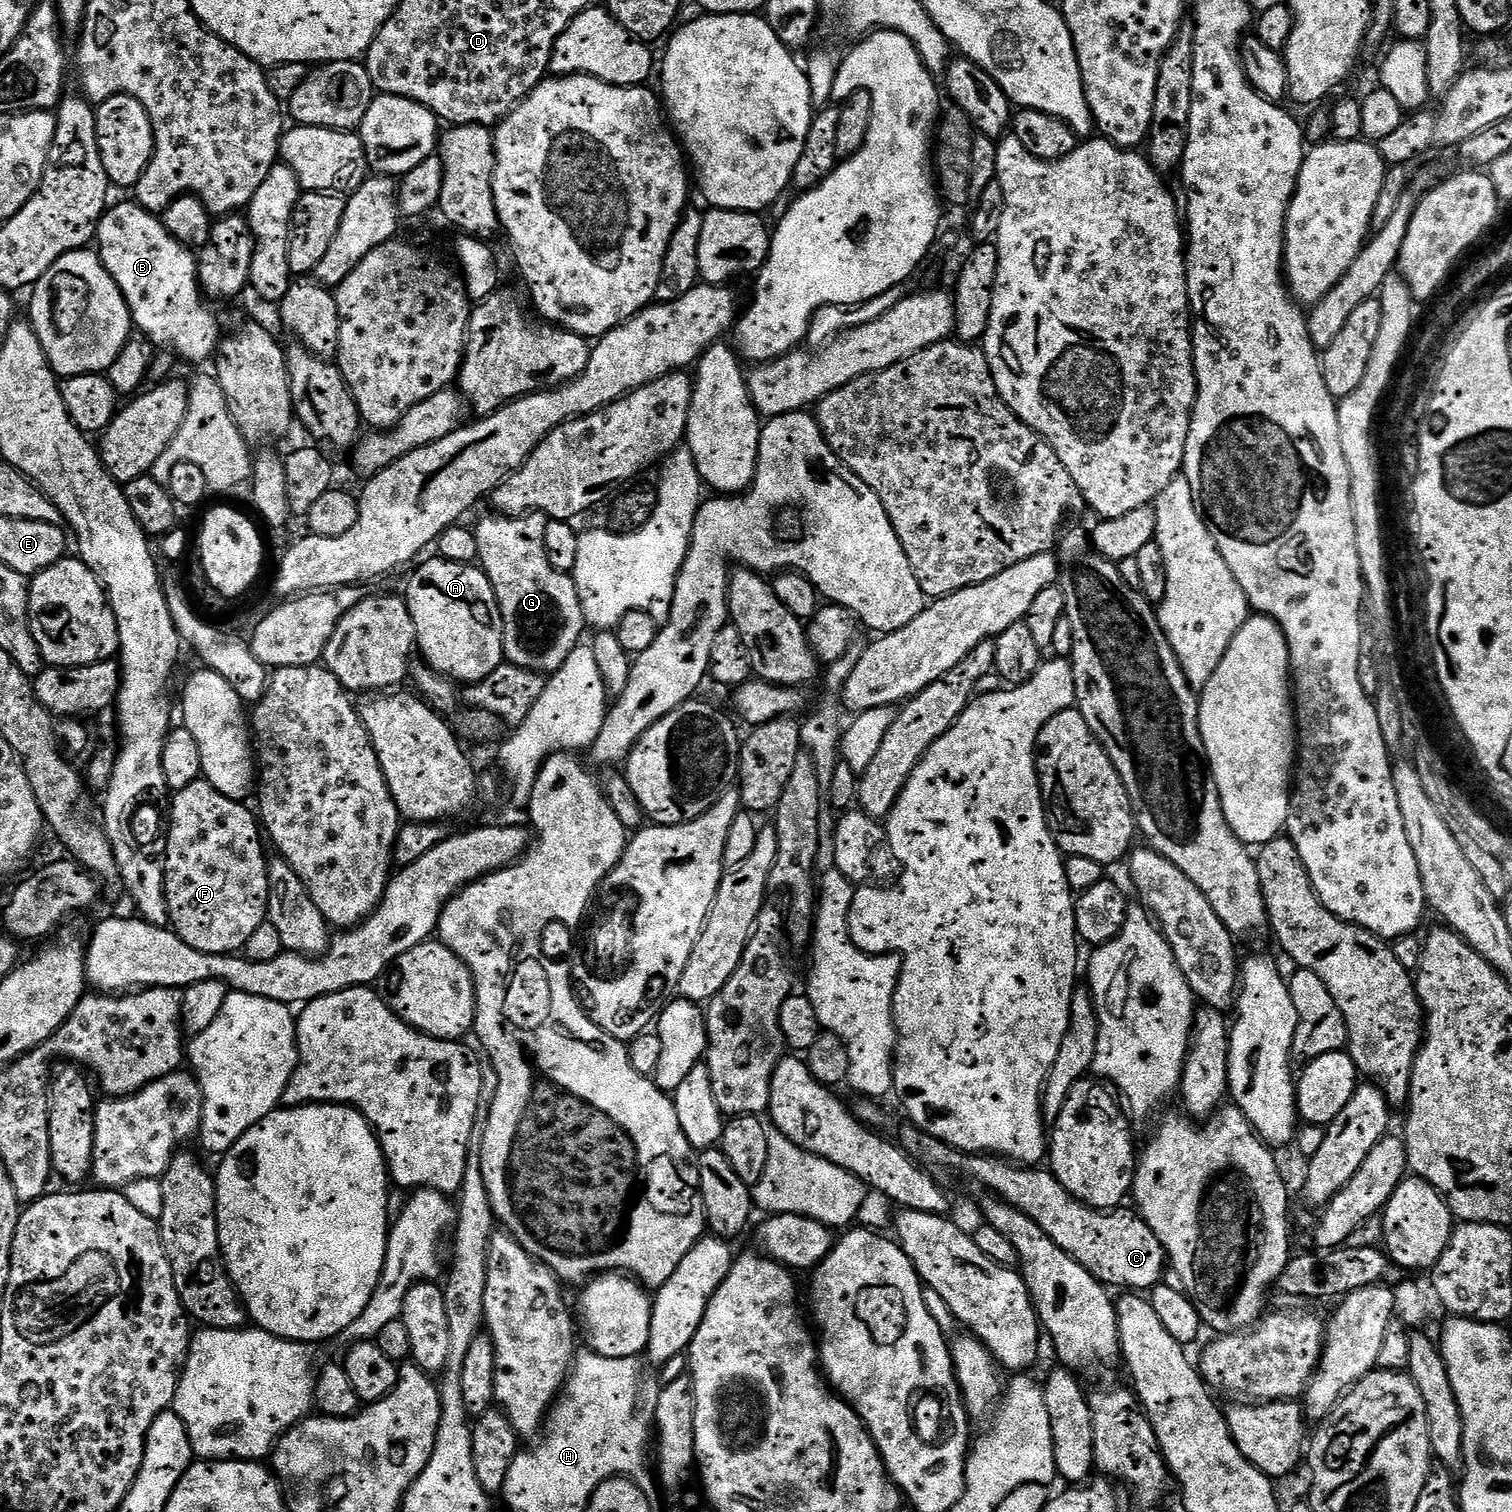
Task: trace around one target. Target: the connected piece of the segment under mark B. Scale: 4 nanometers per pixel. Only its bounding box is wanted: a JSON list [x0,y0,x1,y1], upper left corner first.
[94,202,222,364]

